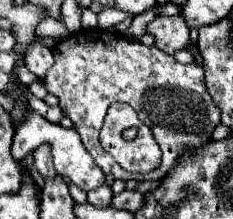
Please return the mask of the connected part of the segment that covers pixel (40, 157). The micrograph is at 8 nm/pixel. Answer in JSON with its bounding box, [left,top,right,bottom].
[35,143,55,177]

